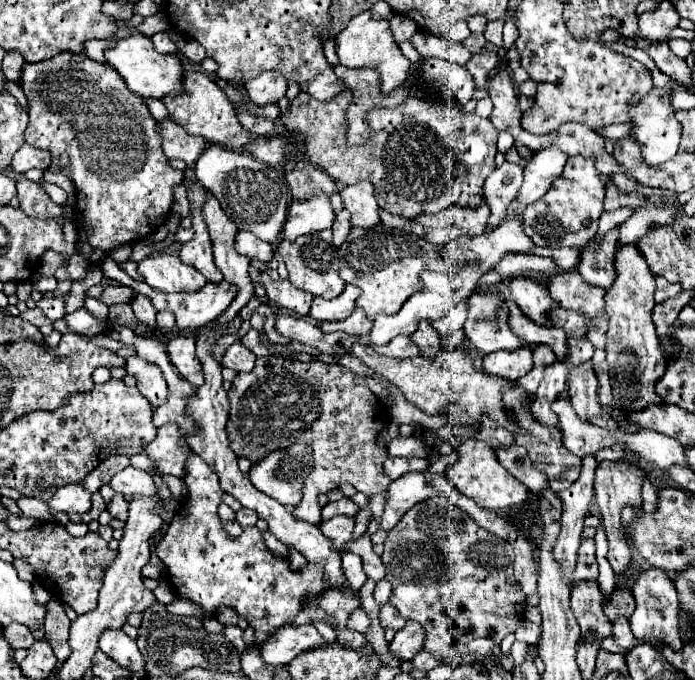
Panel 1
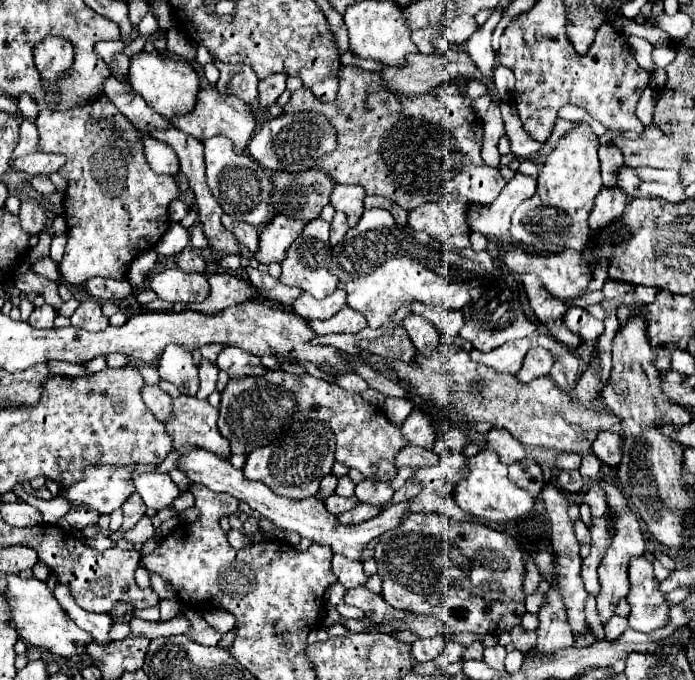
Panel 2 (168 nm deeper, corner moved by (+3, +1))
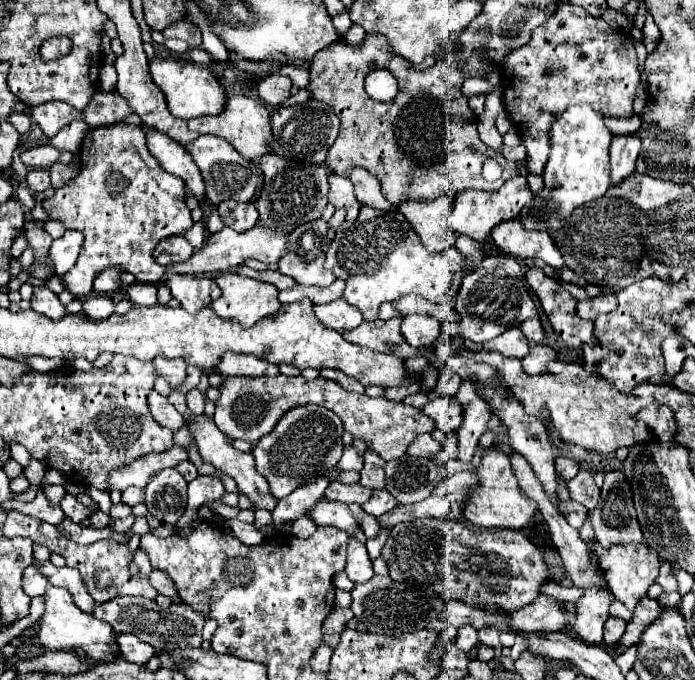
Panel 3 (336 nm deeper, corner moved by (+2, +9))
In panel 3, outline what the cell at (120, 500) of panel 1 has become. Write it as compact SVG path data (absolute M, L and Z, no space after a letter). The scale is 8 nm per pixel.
M129 488L123 492L123 502L129 506L135 506L145 500L145 490L143 488Z

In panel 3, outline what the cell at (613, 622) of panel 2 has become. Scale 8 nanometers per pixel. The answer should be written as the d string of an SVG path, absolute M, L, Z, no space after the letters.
M609 618L609 620L605 622L603 644L605 644L607 648L611 648L613 644L617 644L617 642L619 642L619 638L623 636L625 628L627 628L627 622L625 622L625 620L621 620L621 618Z

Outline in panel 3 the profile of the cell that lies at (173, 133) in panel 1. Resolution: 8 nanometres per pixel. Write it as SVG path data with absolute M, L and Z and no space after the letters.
M111 64L101 66L101 72L99 72L99 88L101 90L115 90L115 84L117 84L115 66L111 66Z

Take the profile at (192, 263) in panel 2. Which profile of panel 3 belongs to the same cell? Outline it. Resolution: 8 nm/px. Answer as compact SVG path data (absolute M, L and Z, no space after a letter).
M171 236L171 238L163 240L163 242L155 248L155 252L153 252L155 260L157 260L161 266L167 266L167 264L171 264L171 262L189 260L191 254L193 254L193 248L191 248L191 244L189 244L183 236Z

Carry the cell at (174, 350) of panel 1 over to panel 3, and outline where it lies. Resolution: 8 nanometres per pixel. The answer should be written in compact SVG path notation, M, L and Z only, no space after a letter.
M158 355L155 360L153 360L153 364L155 364L157 372L159 372L171 386L177 386L177 384L181 384L181 382L185 380L185 368L187 368L187 364L185 364L181 358L177 358L177 360L167 360L164 356Z

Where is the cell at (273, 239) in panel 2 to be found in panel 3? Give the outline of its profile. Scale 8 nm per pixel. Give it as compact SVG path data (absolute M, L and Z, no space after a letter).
M255 226L255 228L247 230L247 232L235 232L231 228L223 228L221 232L211 234L209 240L199 250L193 250L193 258L189 258L189 262L171 264L169 272L173 272L173 274L189 274L189 276L225 272L227 268L239 266L249 258L261 260L265 264L271 264L271 262L277 262L287 252L285 242L287 242L287 234L279 234L279 232L273 232L269 228Z

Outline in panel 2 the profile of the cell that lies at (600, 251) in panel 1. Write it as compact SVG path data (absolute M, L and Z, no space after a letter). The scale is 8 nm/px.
M602 188L602 192L596 196L594 208L588 218L590 234L596 228L608 228L612 222L620 220L620 214L624 214L626 202L628 202L626 196L618 188Z

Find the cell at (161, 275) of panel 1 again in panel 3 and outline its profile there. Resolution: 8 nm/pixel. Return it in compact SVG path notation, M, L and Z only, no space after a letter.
M173 274L165 282L169 286L173 298L181 302L181 308L189 314L195 314L201 308L207 308L213 300L221 296L219 286L209 276L179 276Z

